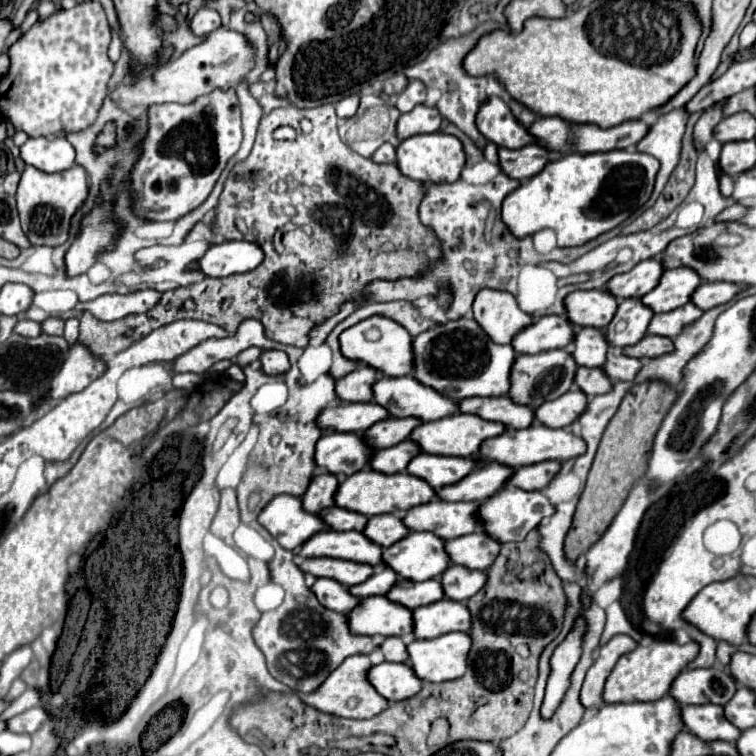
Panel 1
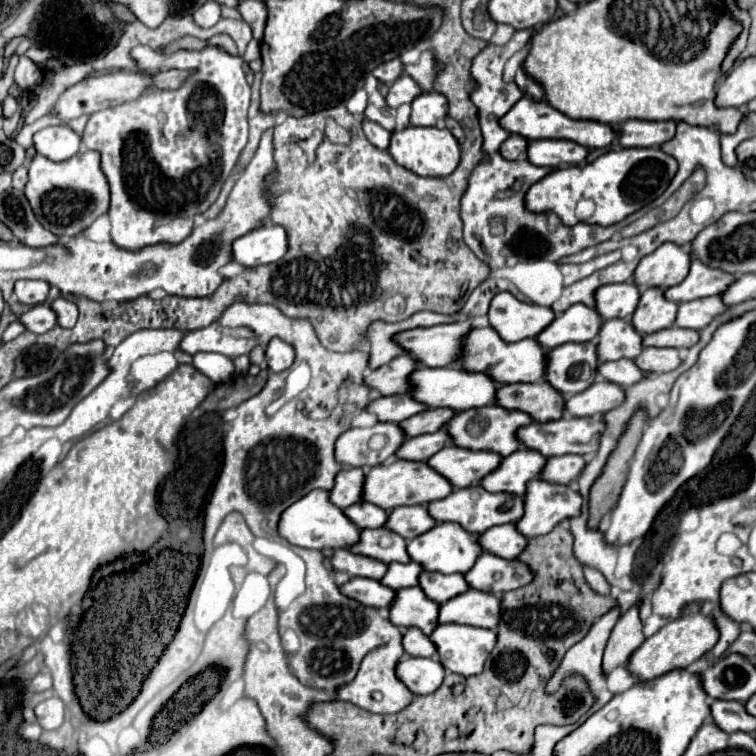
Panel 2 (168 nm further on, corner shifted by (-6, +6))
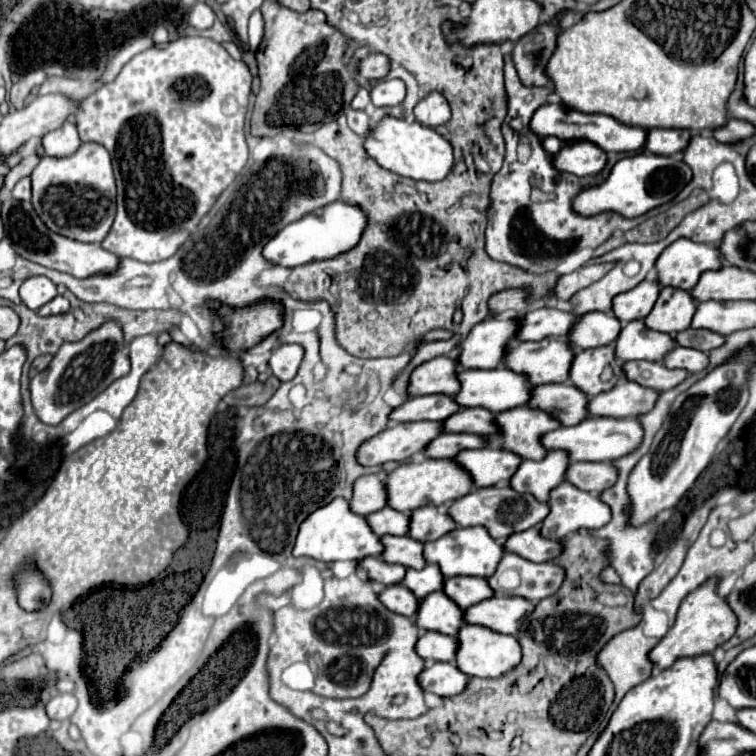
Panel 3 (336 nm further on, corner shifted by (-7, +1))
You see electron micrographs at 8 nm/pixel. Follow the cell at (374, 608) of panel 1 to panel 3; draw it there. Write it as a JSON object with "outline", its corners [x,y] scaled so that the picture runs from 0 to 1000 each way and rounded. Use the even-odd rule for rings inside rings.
{"outline":[[[587,782],[569,784],[556,795],[550,824],[558,832],[579,835],[587,840],[603,840],[614,827],[614,806],[608,806]]]}

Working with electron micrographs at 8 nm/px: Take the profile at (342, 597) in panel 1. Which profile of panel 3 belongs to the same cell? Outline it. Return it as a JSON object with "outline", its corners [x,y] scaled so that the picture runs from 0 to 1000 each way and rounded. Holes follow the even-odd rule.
{"outline":[[[516,774],[511,782],[505,782],[503,795],[521,811],[537,813],[537,816],[548,816],[550,806],[556,800],[556,792],[534,774]]]}

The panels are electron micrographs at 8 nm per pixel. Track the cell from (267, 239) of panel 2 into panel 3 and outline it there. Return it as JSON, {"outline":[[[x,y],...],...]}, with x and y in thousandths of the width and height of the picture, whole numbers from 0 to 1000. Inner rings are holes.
{"outline":[[[442,266],[429,271],[423,282],[410,282],[378,298],[360,319],[352,321],[349,340],[373,353],[394,353],[394,351],[405,351],[407,345],[439,343],[471,327],[471,319],[476,319],[476,308],[481,308],[481,298],[487,298],[487,287],[481,287],[481,276],[476,276],[474,271],[460,271],[458,266]]]}

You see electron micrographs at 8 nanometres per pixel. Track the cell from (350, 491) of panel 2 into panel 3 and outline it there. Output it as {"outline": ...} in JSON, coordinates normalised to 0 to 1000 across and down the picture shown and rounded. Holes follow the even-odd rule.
{"outline":[[[481,628],[468,639],[468,655],[463,663],[463,673],[474,681],[489,681],[513,668],[513,652],[508,647],[508,636],[497,628]]]}

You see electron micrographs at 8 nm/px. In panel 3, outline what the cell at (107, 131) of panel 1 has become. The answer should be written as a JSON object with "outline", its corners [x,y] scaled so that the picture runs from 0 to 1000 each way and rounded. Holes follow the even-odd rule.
{"outline":[[[238,49],[228,57],[222,57],[217,65],[209,62],[198,62],[188,70],[183,70],[153,102],[153,107],[135,112],[132,118],[127,118],[122,126],[111,128],[103,134],[103,147],[98,152],[101,157],[101,168],[106,176],[106,184],[111,189],[116,187],[127,187],[132,192],[138,192],[148,208],[148,218],[151,218],[151,231],[153,231],[153,242],[156,242],[156,282],[151,290],[151,298],[146,303],[146,308],[140,311],[140,316],[135,319],[135,327],[156,340],[175,340],[183,345],[214,345],[228,340],[238,324],[249,316],[249,311],[254,308],[254,303],[265,295],[265,290],[278,279],[278,274],[286,269],[288,258],[312,237],[312,231],[323,224],[325,210],[328,210],[328,194],[325,194],[325,184],[323,184],[323,157],[325,157],[325,144],[328,144],[328,131],[331,131],[331,110],[333,110],[333,99],[328,94],[328,89],[323,86],[323,81],[315,81],[310,75],[304,75],[304,70],[288,60],[280,52],[272,49]]]}

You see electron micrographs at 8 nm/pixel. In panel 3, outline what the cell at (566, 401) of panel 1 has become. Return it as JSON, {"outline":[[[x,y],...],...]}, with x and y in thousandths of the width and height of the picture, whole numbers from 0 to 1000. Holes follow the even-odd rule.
{"outline":[[[825,501],[825,507],[817,507],[812,515],[794,520],[778,530],[780,549],[794,552],[847,552],[870,530],[870,517],[849,512],[839,504]]]}

